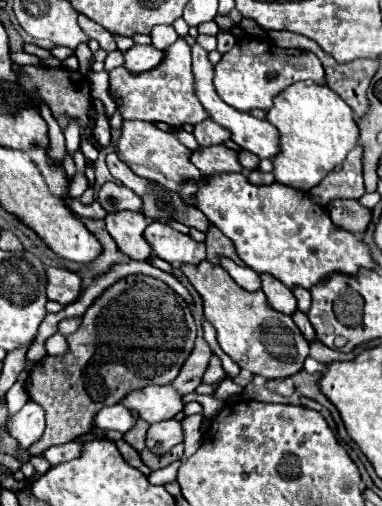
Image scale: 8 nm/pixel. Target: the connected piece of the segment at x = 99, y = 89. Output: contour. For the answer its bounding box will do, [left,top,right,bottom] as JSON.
[88,70,116,118]

